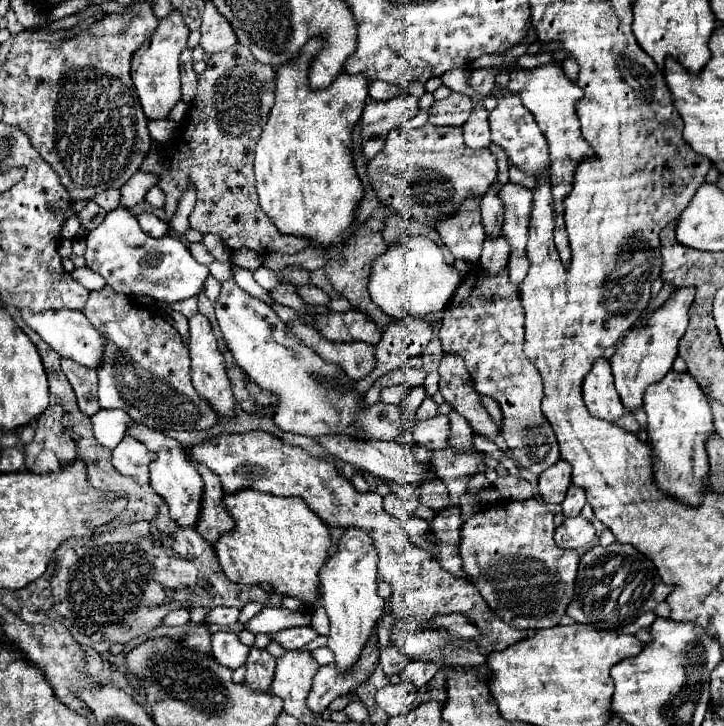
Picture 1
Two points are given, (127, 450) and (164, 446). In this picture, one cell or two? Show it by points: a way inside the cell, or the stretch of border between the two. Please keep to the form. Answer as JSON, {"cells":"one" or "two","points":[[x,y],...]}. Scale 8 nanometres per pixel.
{"cells":"two","points":[[128,435],[144,442],[145,446],[149,447],[149,450],[157,454],[157,459],[154,459],[154,462],[150,465],[150,485]]}

